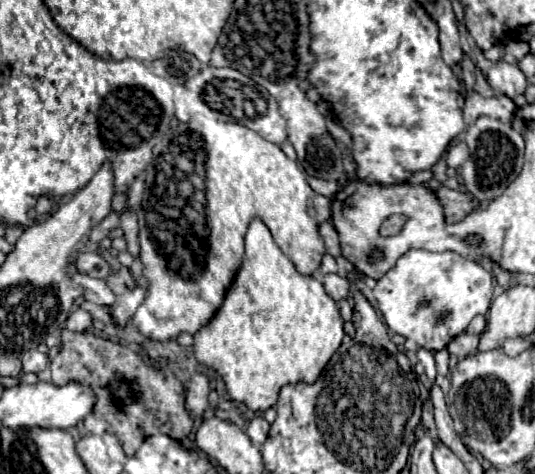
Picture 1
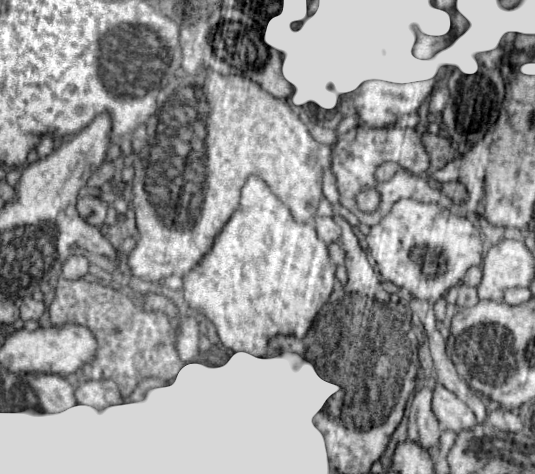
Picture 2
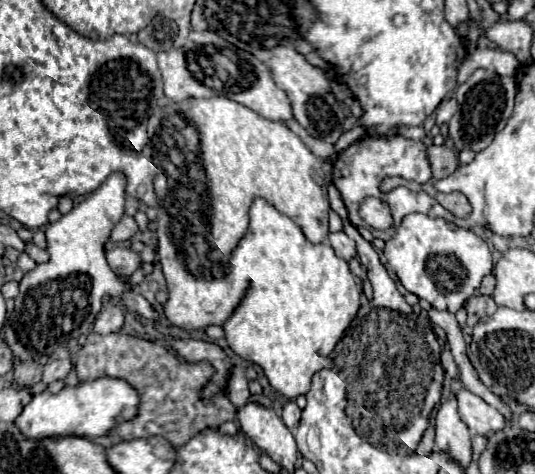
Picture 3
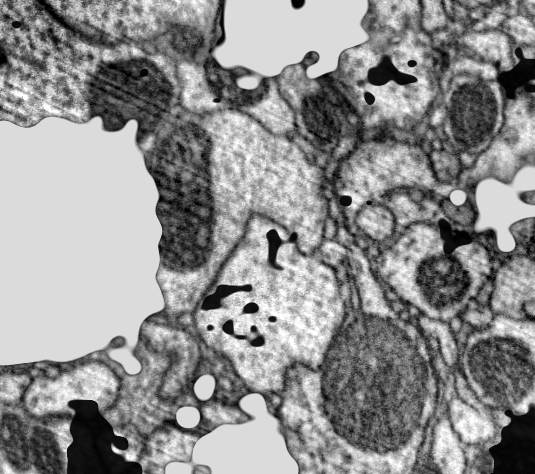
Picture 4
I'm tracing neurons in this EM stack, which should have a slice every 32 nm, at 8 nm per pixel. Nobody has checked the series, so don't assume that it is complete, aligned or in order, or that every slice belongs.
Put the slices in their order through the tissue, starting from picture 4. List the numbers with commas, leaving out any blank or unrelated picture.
4, 3, 2, 1

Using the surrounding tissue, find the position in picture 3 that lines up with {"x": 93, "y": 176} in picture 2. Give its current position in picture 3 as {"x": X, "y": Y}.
{"x": 118, "y": 229}

